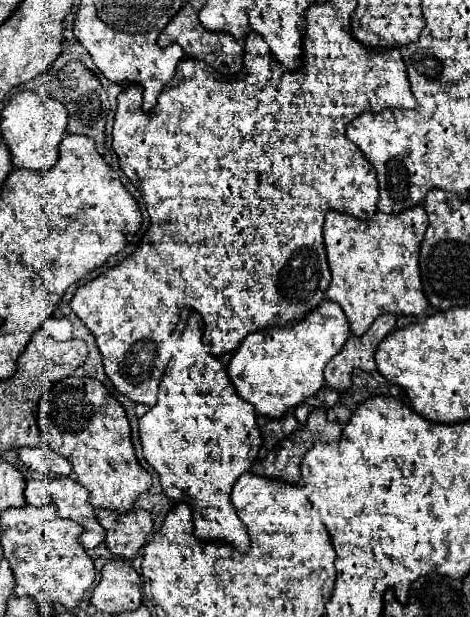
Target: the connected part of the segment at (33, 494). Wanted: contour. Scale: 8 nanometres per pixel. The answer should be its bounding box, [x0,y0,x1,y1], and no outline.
[25,479,51,507]

